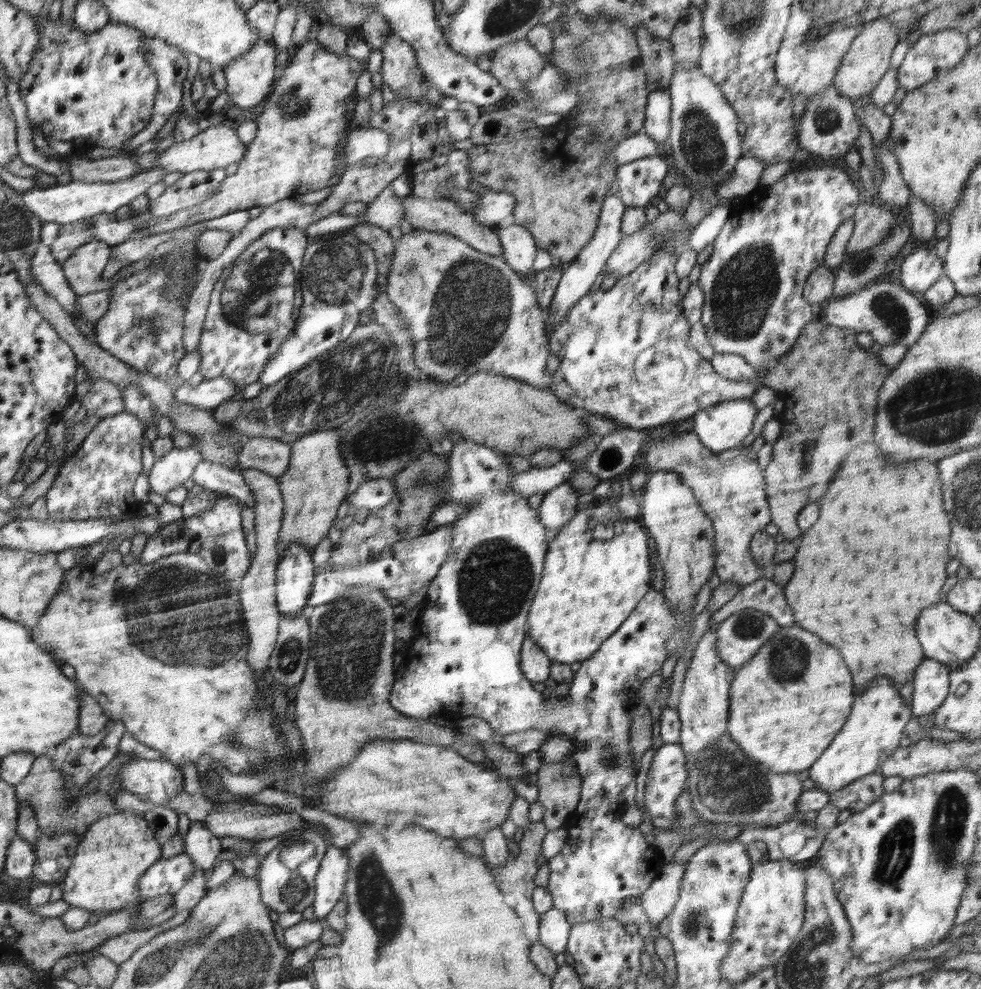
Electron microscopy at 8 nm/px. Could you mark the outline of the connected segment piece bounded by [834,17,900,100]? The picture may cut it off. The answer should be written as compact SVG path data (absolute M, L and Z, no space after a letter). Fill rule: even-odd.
M884 17L875 18L864 27L852 42L851 48L844 54L834 76L836 90L851 100L870 94L874 90L878 81L890 68L891 56L900 38L899 30Z

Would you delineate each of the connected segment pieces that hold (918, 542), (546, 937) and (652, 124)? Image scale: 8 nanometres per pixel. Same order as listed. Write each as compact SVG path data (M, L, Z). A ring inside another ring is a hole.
M866 442L848 454L840 474L832 480L828 494L820 498L820 520L800 540L802 546L793 558L796 572L784 588L784 595L788 606L794 610L794 622L798 626L818 634L826 644L838 646L854 676L856 690L868 690L870 680L876 676L886 676L892 684L902 687L913 680L916 666L920 666L926 657L914 626L924 608L940 602L940 588L948 578L948 540L950 520L944 514L936 464L924 462L922 466L912 466L912 470L896 470L888 460L880 458L874 442ZM906 500L908 532L902 528L900 516L906 512ZM908 560L914 560L916 564L910 568Z
M552 907L540 915L539 943L552 953L564 953L571 925L564 910Z
M669 89L649 92L645 122L642 130L658 144L657 154L666 157L668 134L670 132L671 96Z

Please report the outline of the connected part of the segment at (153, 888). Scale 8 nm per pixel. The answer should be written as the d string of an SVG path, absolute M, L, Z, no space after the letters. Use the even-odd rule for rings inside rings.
M186 853L178 854L174 858L158 858L156 866L148 872L148 878L144 878L144 900L156 896L176 893L180 887L192 877L194 864Z

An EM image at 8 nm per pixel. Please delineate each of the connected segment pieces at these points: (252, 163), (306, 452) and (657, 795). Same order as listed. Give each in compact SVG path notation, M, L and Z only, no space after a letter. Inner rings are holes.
M313 38L292 50L280 81L264 100L262 113L254 116L256 137L247 144L237 172L227 176L218 192L207 201L174 214L170 218L170 230L184 226L184 220L189 226L232 211L267 207L294 198L296 190L318 192L330 186L332 176L336 176L338 146L348 123L348 98L354 94L356 82L368 61L328 52Z
M328 428L309 433L294 441L288 469L279 480L283 497L283 520L278 533L278 559L284 556L288 546L300 544L313 552L328 535L337 518L337 511L347 498L349 471L344 467L338 451L340 433L338 428Z
M657 743L645 781L644 804L654 827L674 832L676 810L674 803L687 780L685 754L679 743Z

